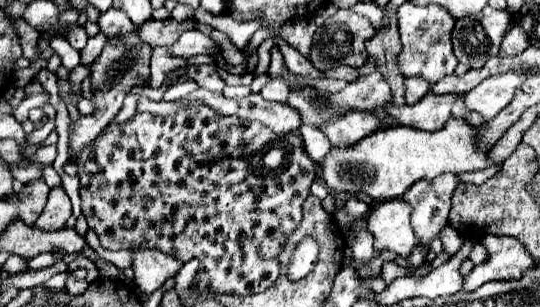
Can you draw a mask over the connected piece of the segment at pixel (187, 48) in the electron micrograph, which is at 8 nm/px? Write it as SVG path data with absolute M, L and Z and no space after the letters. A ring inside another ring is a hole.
M181 31L179 33L179 39L169 47L169 53L173 57L181 57L181 59L189 59L189 57L195 57L199 53L207 53L207 55L213 55L215 49L219 49L217 43L211 41L209 35L203 35L199 31Z

